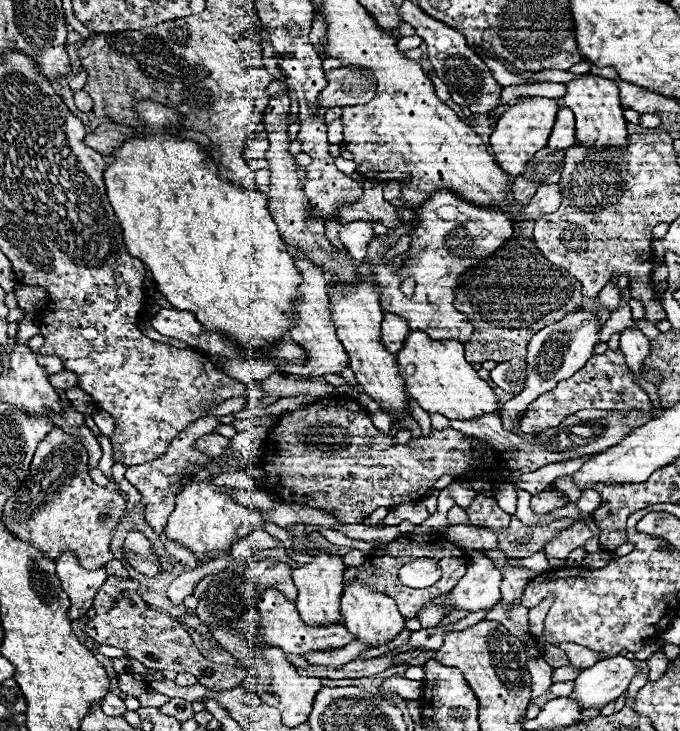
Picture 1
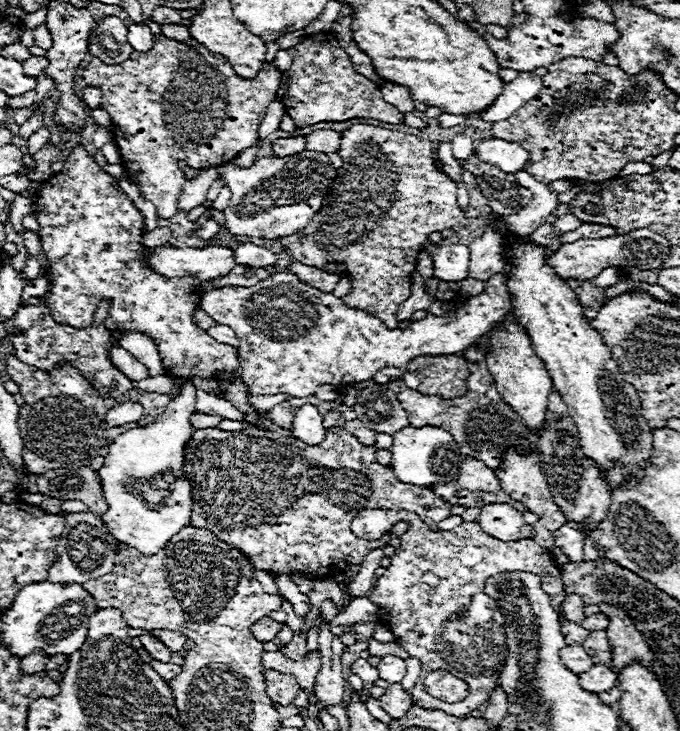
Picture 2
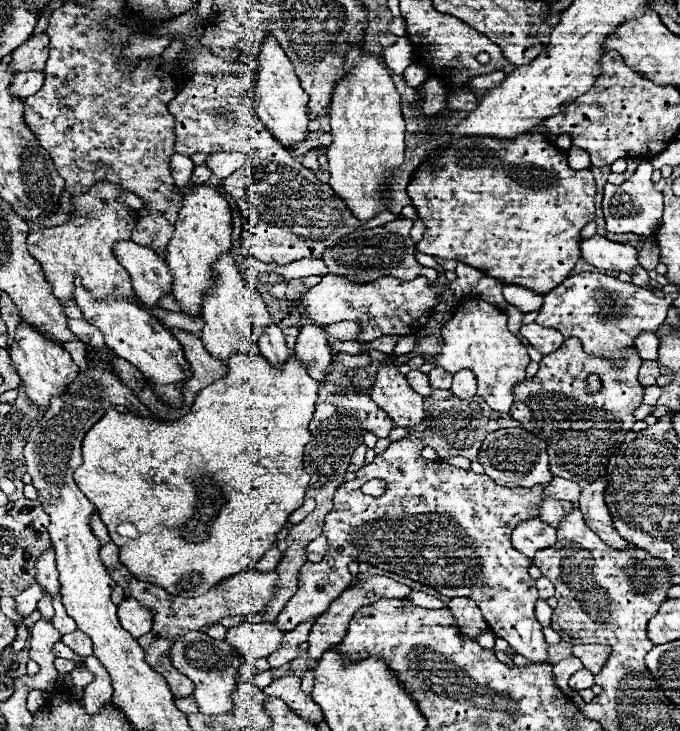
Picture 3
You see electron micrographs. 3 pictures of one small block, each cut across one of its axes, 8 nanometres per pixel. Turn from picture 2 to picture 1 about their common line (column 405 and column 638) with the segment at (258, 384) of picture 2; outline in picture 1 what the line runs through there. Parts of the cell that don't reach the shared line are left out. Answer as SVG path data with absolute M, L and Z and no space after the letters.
M626 328L620 334L620 350L626 358L626 364L634 374L642 370L644 360L650 354L650 340L638 328Z

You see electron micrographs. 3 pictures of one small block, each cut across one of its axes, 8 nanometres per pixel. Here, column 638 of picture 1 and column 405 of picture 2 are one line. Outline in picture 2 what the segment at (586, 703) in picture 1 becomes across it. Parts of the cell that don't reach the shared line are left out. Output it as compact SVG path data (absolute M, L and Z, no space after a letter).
M392 654L382 656L380 664L378 664L378 674L382 680L386 680L390 684L398 684L406 674L406 662Z

